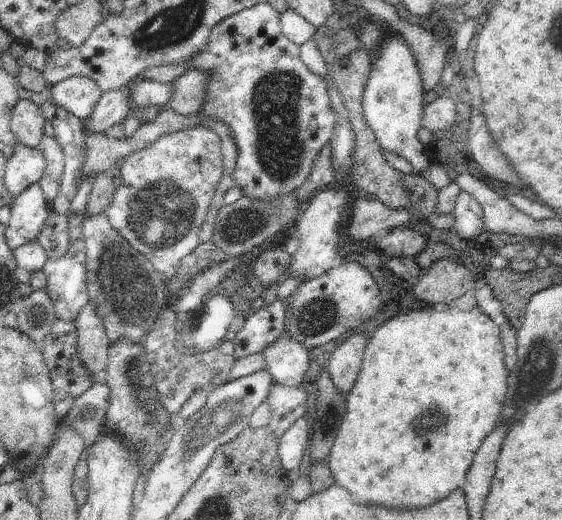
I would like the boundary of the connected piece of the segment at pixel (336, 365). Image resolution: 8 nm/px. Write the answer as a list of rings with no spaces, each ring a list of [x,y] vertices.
[[[353,335],[331,354],[330,363],[326,365],[326,369],[332,383],[341,393],[348,393],[356,383],[368,342],[369,339],[364,335]]]

